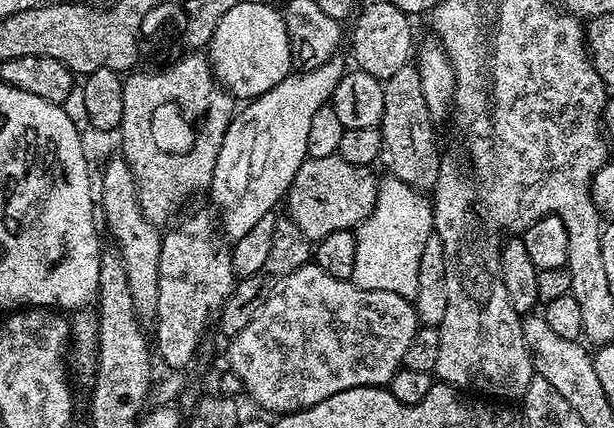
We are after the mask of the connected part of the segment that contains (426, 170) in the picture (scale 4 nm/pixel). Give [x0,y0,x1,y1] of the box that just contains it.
[378,63,439,194]

